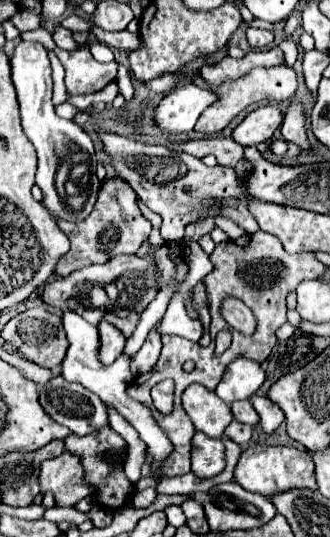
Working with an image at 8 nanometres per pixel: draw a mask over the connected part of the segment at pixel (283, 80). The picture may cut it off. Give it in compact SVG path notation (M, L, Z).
M277 65L277 67L269 67L269 69L255 67L247 75L239 77L235 81L223 81L221 85L209 85L199 73L193 73L189 81L193 85L197 85L201 89L207 89L207 91L211 91L211 93L217 95L217 101L213 105L209 105L203 111L203 115L197 119L195 131L199 131L203 135L215 135L215 133L223 131L251 103L259 103L259 101L275 101L275 103L291 101L291 97L295 97L295 89L297 89L297 75L287 65Z

